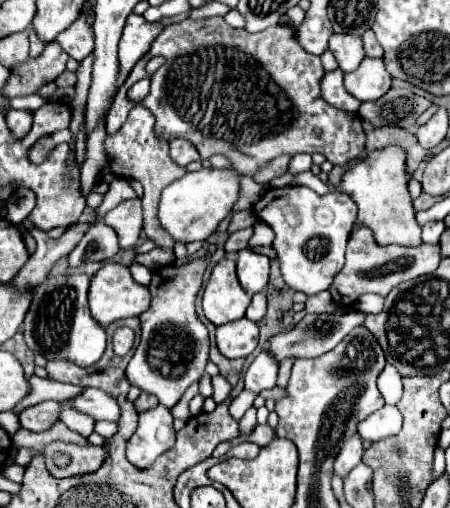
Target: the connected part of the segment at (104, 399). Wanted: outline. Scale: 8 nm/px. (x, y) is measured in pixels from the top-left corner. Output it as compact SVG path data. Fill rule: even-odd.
M85 388L85 392L81 396L69 400L69 404L73 408L93 416L95 420L117 422L117 418L121 416L121 408L117 406L117 400L97 388Z

